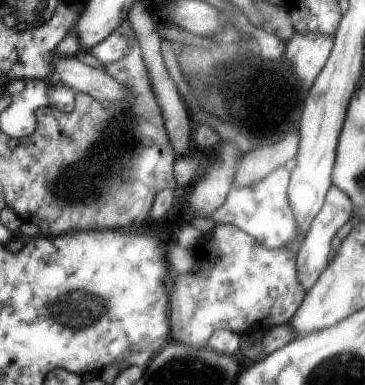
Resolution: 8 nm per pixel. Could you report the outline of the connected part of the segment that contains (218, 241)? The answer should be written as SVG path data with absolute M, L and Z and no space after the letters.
M216 225L208 232L196 248L201 271L193 276L188 272L172 272L170 276L170 282L174 284L171 294L172 340L202 349L218 329L250 335L288 323L305 298L305 290L297 279L296 253L286 247L266 248L232 225Z

